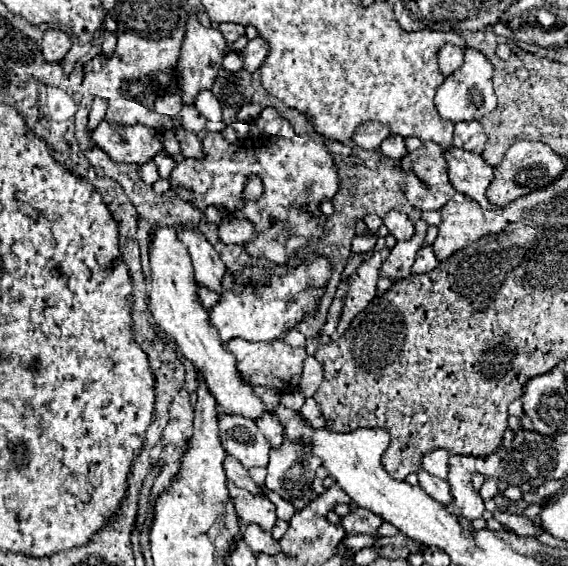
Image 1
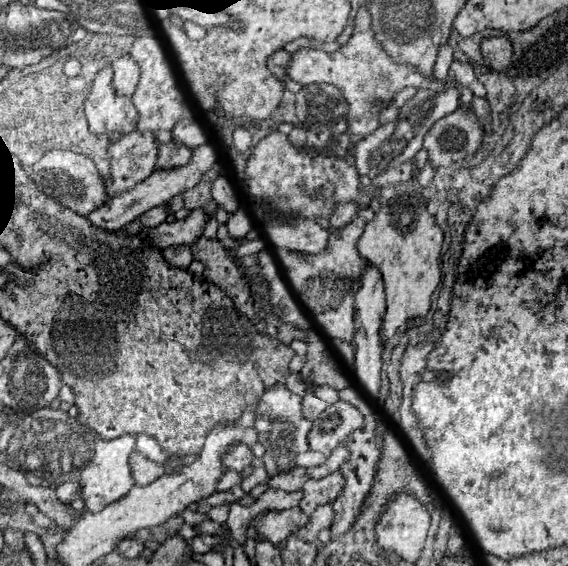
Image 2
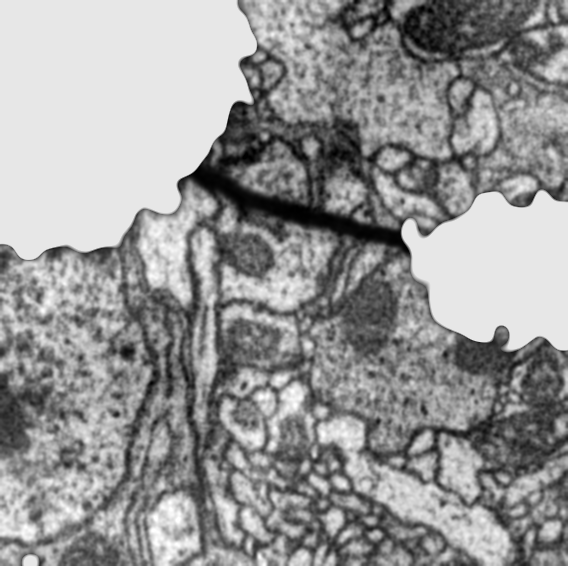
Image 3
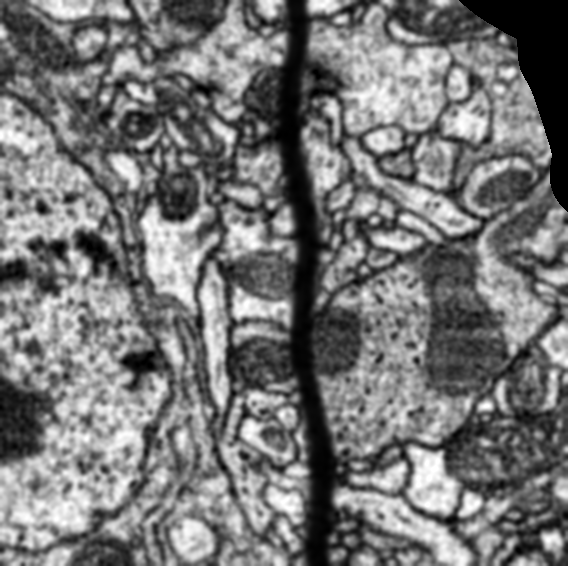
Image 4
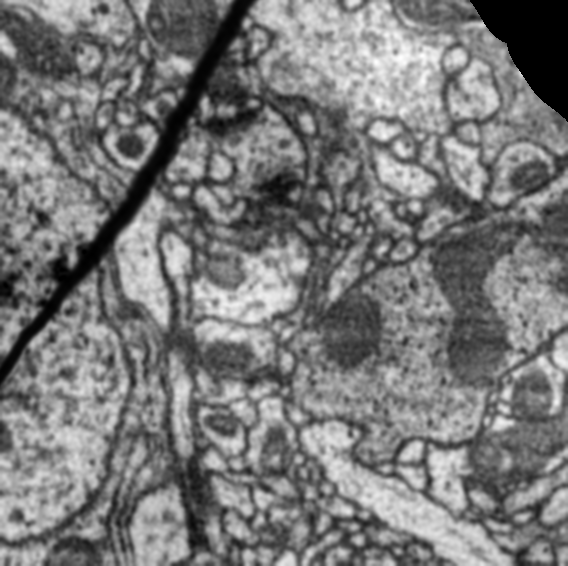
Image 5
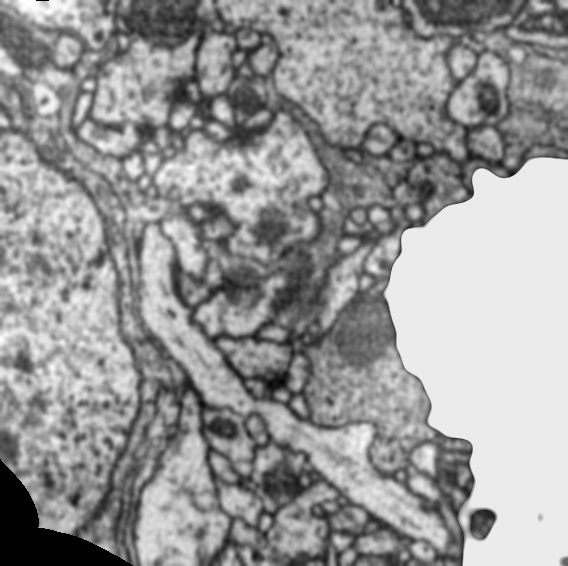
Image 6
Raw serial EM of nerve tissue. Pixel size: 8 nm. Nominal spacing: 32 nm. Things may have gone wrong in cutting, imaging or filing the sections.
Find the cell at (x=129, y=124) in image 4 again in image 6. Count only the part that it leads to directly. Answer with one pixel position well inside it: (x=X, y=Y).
(x=116, y=142)

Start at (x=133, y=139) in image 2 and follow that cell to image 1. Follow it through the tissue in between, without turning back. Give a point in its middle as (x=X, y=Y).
(x=468, y=173)

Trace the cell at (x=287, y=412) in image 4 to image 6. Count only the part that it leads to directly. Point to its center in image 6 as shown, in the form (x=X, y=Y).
(x=256, y=429)

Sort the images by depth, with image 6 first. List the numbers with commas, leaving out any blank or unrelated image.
6, 1, 5, 3, 2, 4

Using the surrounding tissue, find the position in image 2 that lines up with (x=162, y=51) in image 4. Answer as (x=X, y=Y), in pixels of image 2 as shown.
(x=429, y=62)

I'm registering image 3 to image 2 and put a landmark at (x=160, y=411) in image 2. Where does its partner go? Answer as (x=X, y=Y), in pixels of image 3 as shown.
(x=409, y=405)

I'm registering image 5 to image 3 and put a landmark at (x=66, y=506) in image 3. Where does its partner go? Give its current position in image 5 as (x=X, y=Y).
(x=49, y=506)

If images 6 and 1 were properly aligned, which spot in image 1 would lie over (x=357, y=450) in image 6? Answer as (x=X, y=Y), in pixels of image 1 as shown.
(x=371, y=455)

